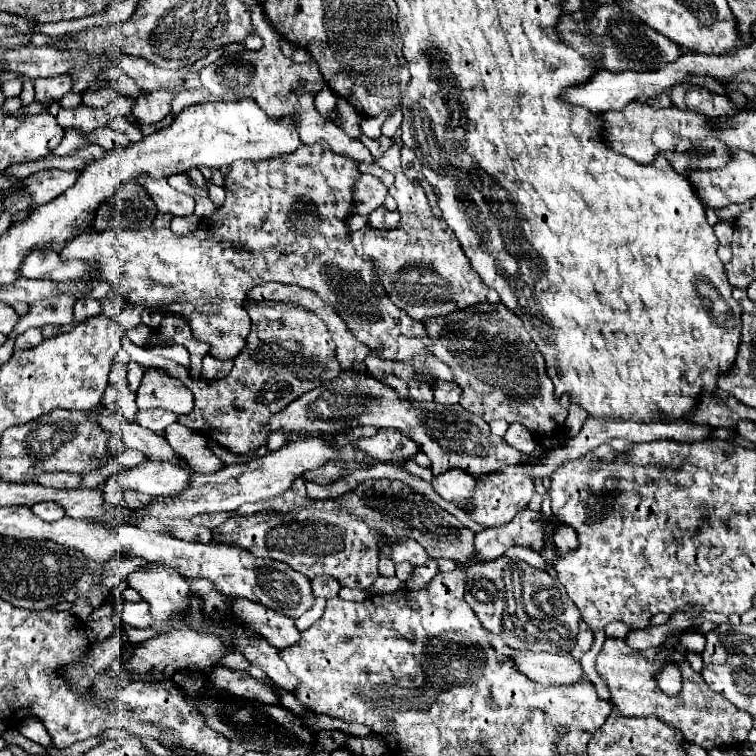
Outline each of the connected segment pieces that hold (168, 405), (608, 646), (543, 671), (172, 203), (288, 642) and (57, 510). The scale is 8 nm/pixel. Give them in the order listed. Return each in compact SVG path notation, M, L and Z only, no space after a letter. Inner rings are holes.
M148 369L136 391L136 405L138 409L160 407L176 415L186 415L194 407L194 395L180 379L170 377L166 371Z
M608 637L598 653L596 669L598 669L600 677L608 683L608 689L612 693L612 705L616 705L620 709L620 713L654 715L660 721L678 727L678 731L684 735L684 739L688 743L700 745L706 751L710 751L714 747L734 749L734 747L748 745L748 733L752 729L750 713L740 711L728 699L710 691L706 687L702 675L696 673L690 667L690 663L686 661L684 651L666 649L666 647L634 651L626 645L624 639ZM662 661L678 661L678 665L682 665L682 689L680 689L678 697L664 695L658 689L658 683L654 681L654 673L658 671L658 665L662 665Z
M518 651L514 663L526 677L542 685L572 685L584 681L580 661L570 655Z
M138 177L138 183L148 189L160 213L170 213L172 217L188 217L194 213L194 199L186 193L172 189L164 179L154 177Z
M234 599L234 613L252 629L260 631L270 645L276 649L288 649L298 643L300 629L294 619L268 609L260 603L252 603L248 599Z
M36 503L32 505L32 513L44 521L56 521L60 517L64 517L64 509L58 505L58 503Z

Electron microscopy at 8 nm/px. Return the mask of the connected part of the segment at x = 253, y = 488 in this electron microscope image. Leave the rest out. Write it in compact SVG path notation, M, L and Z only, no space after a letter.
M322 437L298 439L292 445L284 445L274 453L258 457L244 465L228 465L216 473L192 473L190 487L186 493L178 497L158 497L148 507L134 511L136 515L156 515L156 517L182 517L192 519L200 513L218 513L218 511L236 511L244 503L266 501L288 491L296 477L300 477L308 469L316 469L318 465L336 457L336 447L324 443Z

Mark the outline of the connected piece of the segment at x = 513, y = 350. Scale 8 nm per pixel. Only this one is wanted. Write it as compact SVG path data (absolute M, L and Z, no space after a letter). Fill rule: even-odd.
M484 301L444 317L426 317L422 325L434 341L430 353L452 369L452 379L462 389L460 405L466 411L480 415L484 421L518 421L538 437L564 425L570 407L566 395L556 399L552 387L542 385L544 359L522 321L502 303ZM436 327L442 329L438 337L434 337Z

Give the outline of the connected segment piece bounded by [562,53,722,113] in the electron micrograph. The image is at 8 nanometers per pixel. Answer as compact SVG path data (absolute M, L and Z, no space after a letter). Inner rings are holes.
M684 53L676 61L668 63L666 67L660 67L654 71L642 71L642 73L638 73L638 71L614 73L614 71L600 69L598 73L594 73L594 77L590 77L590 81L586 85L576 85L574 89L566 89L566 93L562 93L562 99L570 101L570 105L580 105L592 113L618 111L618 109L624 109L630 101L636 101L636 97L640 97L640 95L654 97L664 91L670 91L670 87L678 85L678 81L684 81L688 75L694 75L694 73L706 75L706 73L710 73L710 67L712 67L712 73L718 71L718 75L722 77L722 57L698 55L698 53L694 53L694 55ZM710 61L712 61L712 65L710 65Z

